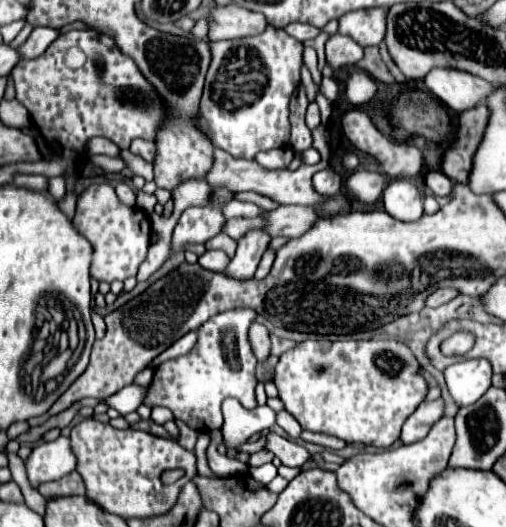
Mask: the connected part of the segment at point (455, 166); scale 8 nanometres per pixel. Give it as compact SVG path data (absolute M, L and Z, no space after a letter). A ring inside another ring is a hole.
M485 104L461 114L457 140L445 152L441 164L443 172L451 180L459 184L469 184L469 174L473 170L473 156L485 136L487 122L489 122L489 108Z

